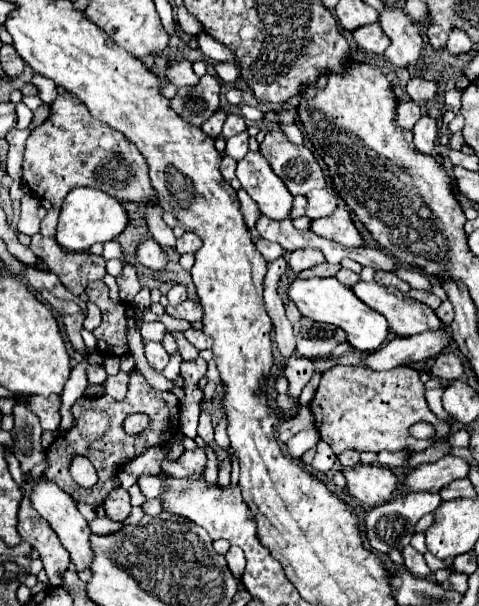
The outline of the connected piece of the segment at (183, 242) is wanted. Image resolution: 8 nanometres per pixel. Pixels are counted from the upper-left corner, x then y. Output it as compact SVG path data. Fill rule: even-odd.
M184 232L184 234L176 240L176 250L178 250L180 254L186 254L186 252L194 254L200 246L202 246L202 240L200 240L194 232Z

